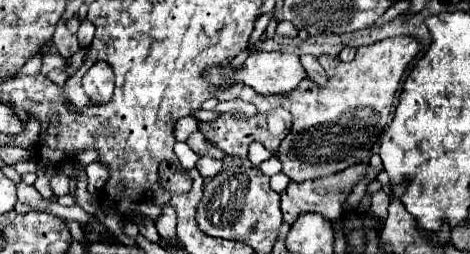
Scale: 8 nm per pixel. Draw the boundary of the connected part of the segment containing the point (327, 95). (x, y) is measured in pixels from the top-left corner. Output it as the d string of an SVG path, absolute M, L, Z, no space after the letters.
M399 36L399 38L385 38L381 42L357 48L353 62L343 62L339 60L339 56L329 56L329 54L319 56L317 60L327 74L327 84L317 86L313 80L307 78L301 81L295 90L288 93L289 96L280 95L282 97L279 97L281 102L286 103L285 108L293 116L291 132L285 136L285 140L277 148L277 158L283 164L281 172L287 174L293 182L301 184L305 180L323 178L323 176L341 172L357 162L369 160L373 144L383 136L391 120L391 106L393 106L395 92L399 88L399 82L403 78L403 72L409 66L409 62L417 56L419 50L421 50L421 44L415 38Z

